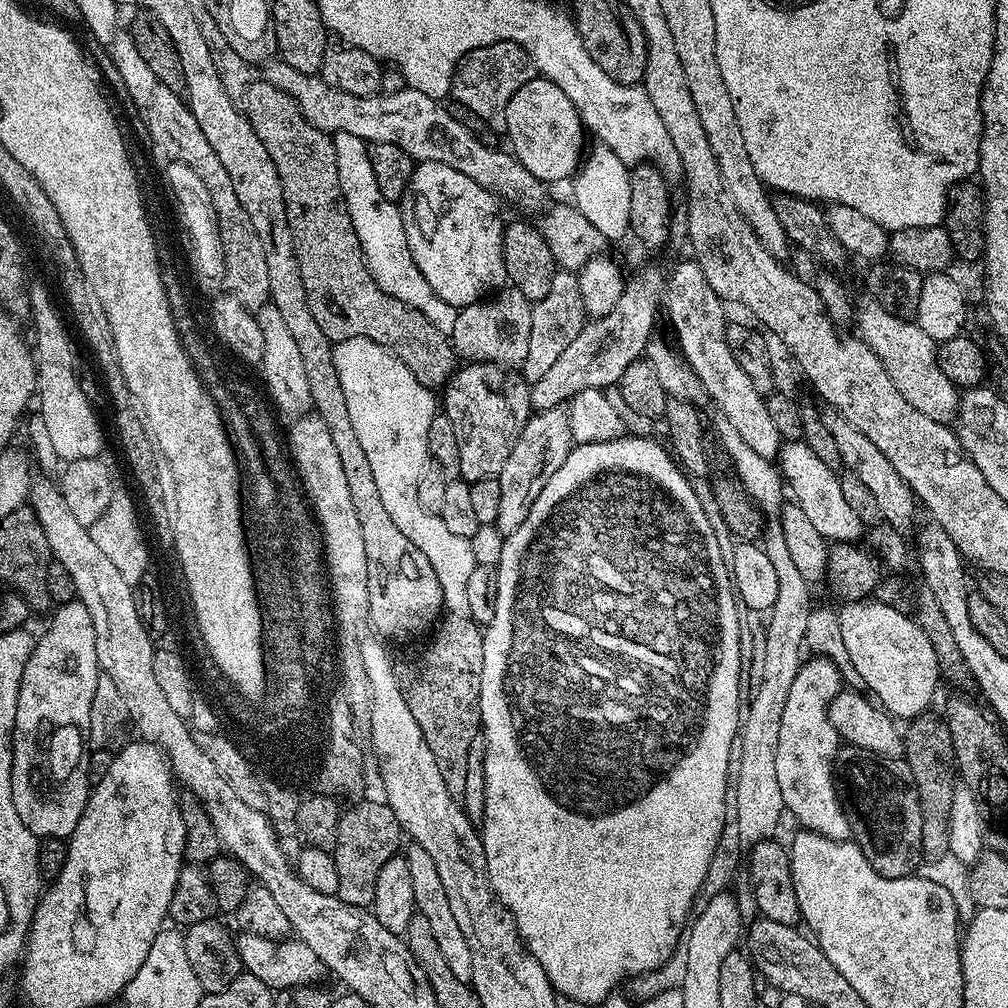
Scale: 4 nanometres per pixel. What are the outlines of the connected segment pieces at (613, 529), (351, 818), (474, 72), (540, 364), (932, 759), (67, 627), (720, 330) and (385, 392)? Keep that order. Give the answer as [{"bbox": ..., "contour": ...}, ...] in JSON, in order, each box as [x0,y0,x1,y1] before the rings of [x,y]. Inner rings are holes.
[{"bbox":[480,434,742,1006],"contour":[[[625,434],[616,440],[576,444],[573,447],[566,462],[562,462],[562,466],[558,466],[558,471],[550,477],[550,482],[546,482],[546,486],[542,486],[542,494],[538,494],[538,498],[534,498],[534,506],[530,506],[530,514],[526,518],[526,522],[522,522],[518,526],[518,530],[514,530],[514,534],[504,537],[501,560],[495,566],[496,613],[494,614],[494,622],[490,622],[483,629],[480,722],[486,750],[485,814],[482,819],[482,835],[484,849],[488,851],[488,877],[501,904],[514,918],[516,929],[521,940],[524,941],[525,948],[539,962],[542,970],[546,970],[552,987],[561,997],[568,997],[585,1006],[595,1006],[602,1003],[604,999],[613,995],[621,987],[625,978],[653,971],[655,968],[663,966],[672,956],[677,955],[682,944],[682,937],[686,932],[686,925],[694,912],[692,903],[695,902],[700,888],[702,892],[705,887],[708,867],[714,858],[714,846],[718,846],[718,834],[722,834],[723,804],[726,802],[726,794],[730,791],[730,765],[734,760],[734,745],[737,743],[742,723],[742,700],[740,704],[741,609],[738,607],[738,597],[734,591],[730,568],[726,563],[726,552],[720,549],[720,540],[716,537],[717,525],[714,520],[714,525],[712,525],[711,518],[704,513],[704,504],[700,501],[699,494],[692,489],[694,487],[693,481],[685,476],[678,467],[671,451],[661,441],[660,444],[656,440],[647,440],[644,436]]]},{"bbox":[330,798,402,908],"contour":[[[367,798],[357,812],[341,816],[337,826],[336,842],[330,851],[338,870],[336,895],[342,902],[368,908],[374,898],[374,886],[378,886],[378,873],[390,858],[401,851],[402,829],[394,810],[383,799]]]},{"bbox":[451,42,538,134],"contour":[[[502,42],[476,47],[456,64],[452,75],[451,97],[459,104],[469,106],[497,134],[507,131],[506,110],[510,98],[526,84],[537,79],[538,73],[526,50],[517,43]]]},{"bbox":[522,270,586,382],"contour":[[[558,270],[554,282],[550,282],[550,294],[535,301],[530,314],[530,346],[522,365],[522,375],[529,382],[536,381],[549,370],[550,366],[562,355],[562,350],[577,338],[586,323],[586,313],[582,306],[580,277],[572,270]]]},{"bbox":[902,710,958,861],"contour":[[[929,710],[920,716],[912,717],[902,732],[904,738],[902,758],[914,774],[922,806],[922,853],[929,861],[942,860],[949,855],[950,806],[954,803],[954,794],[958,787],[958,780],[954,775],[956,751],[950,738],[948,721],[943,715],[935,716],[934,712]]]},{"bbox":[12,600,100,840],"contour":[[[71,600],[59,605],[55,609],[52,621],[48,629],[32,645],[32,653],[26,662],[26,670],[22,670],[22,682],[18,690],[18,710],[14,714],[14,730],[12,731],[12,797],[14,798],[14,810],[18,810],[18,818],[38,838],[49,840],[64,840],[72,835],[74,826],[78,826],[78,818],[82,818],[84,807],[88,801],[90,791],[90,777],[86,767],[86,733],[90,726],[90,702],[94,698],[94,690],[98,687],[100,677],[100,663],[98,662],[98,650],[94,646],[94,622],[90,622],[90,610],[80,600]]]},{"bbox":[666,259,782,461],"contour":[[[687,259],[666,276],[668,320],[676,334],[674,342],[678,352],[694,375],[697,385],[701,389],[704,387],[705,394],[716,403],[719,415],[734,426],[746,446],[750,446],[754,454],[762,454],[762,458],[775,461],[779,457],[782,441],[770,419],[765,393],[754,390],[754,382],[750,382],[742,366],[738,366],[734,354],[730,354],[730,346],[726,346],[728,324],[724,320],[725,301],[710,290],[710,282],[706,282],[706,274],[702,274],[695,259]]]},{"bbox":[333,338,477,614],"contour":[[[350,338],[349,340],[341,340],[333,347],[334,354],[334,370],[338,374],[338,382],[342,382],[342,394],[346,394],[346,410],[350,414],[350,422],[354,425],[354,430],[358,437],[358,443],[362,446],[362,451],[366,453],[366,458],[370,462],[370,474],[374,474],[374,486],[378,486],[378,498],[382,498],[382,507],[386,510],[386,514],[390,514],[390,519],[394,521],[394,526],[398,526],[398,530],[402,530],[402,534],[406,534],[406,538],[410,538],[410,542],[414,542],[414,546],[418,546],[422,550],[422,554],[426,554],[426,558],[430,561],[430,566],[434,566],[434,574],[438,578],[438,586],[442,586],[442,598],[444,599],[444,607],[449,613],[464,614],[468,611],[468,603],[466,602],[466,586],[470,583],[470,574],[474,574],[477,562],[474,556],[474,550],[471,549],[469,537],[462,534],[453,534],[446,527],[446,522],[442,522],[440,515],[435,516],[426,510],[422,510],[422,505],[418,502],[418,474],[422,470],[422,466],[426,466],[428,461],[428,447],[426,446],[426,434],[430,430],[430,422],[438,415],[438,400],[434,397],[433,389],[422,386],[422,382],[418,382],[418,378],[414,378],[414,374],[410,374],[410,370],[400,361],[400,358],[392,352],[387,352],[378,342],[374,342],[370,338]]]}]

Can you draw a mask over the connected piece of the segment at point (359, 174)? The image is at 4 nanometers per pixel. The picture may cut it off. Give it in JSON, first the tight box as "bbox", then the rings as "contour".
{"bbox":[332,132,457,334],"contour":[[[338,132],[332,136],[334,158],[338,166],[338,182],[342,186],[344,205],[348,207],[350,222],[354,222],[354,234],[358,234],[358,242],[362,246],[362,254],[374,282],[390,298],[398,298],[398,302],[406,302],[414,310],[418,310],[437,330],[451,334],[454,330],[457,308],[450,302],[442,302],[438,294],[434,294],[430,282],[422,278],[422,270],[414,262],[414,254],[410,254],[410,246],[406,242],[404,229],[404,213],[401,205],[395,200],[387,200],[378,190],[378,182],[374,178],[374,169],[370,167],[368,144],[354,134]]]}

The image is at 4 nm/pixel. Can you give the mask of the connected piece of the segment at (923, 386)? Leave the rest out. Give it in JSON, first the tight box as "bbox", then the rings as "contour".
{"bbox":[854,302,960,422],"contour":[[[871,302],[859,305],[854,316],[855,327],[860,327],[859,339],[874,350],[878,362],[890,374],[890,382],[898,386],[898,391],[914,410],[922,410],[926,418],[934,418],[945,422],[951,421],[956,415],[956,409],[960,407],[960,392],[955,384],[942,374],[942,366],[938,366],[936,350],[938,344],[926,334],[925,330],[919,328],[915,322],[909,322],[902,318],[894,318],[882,306]]]}

